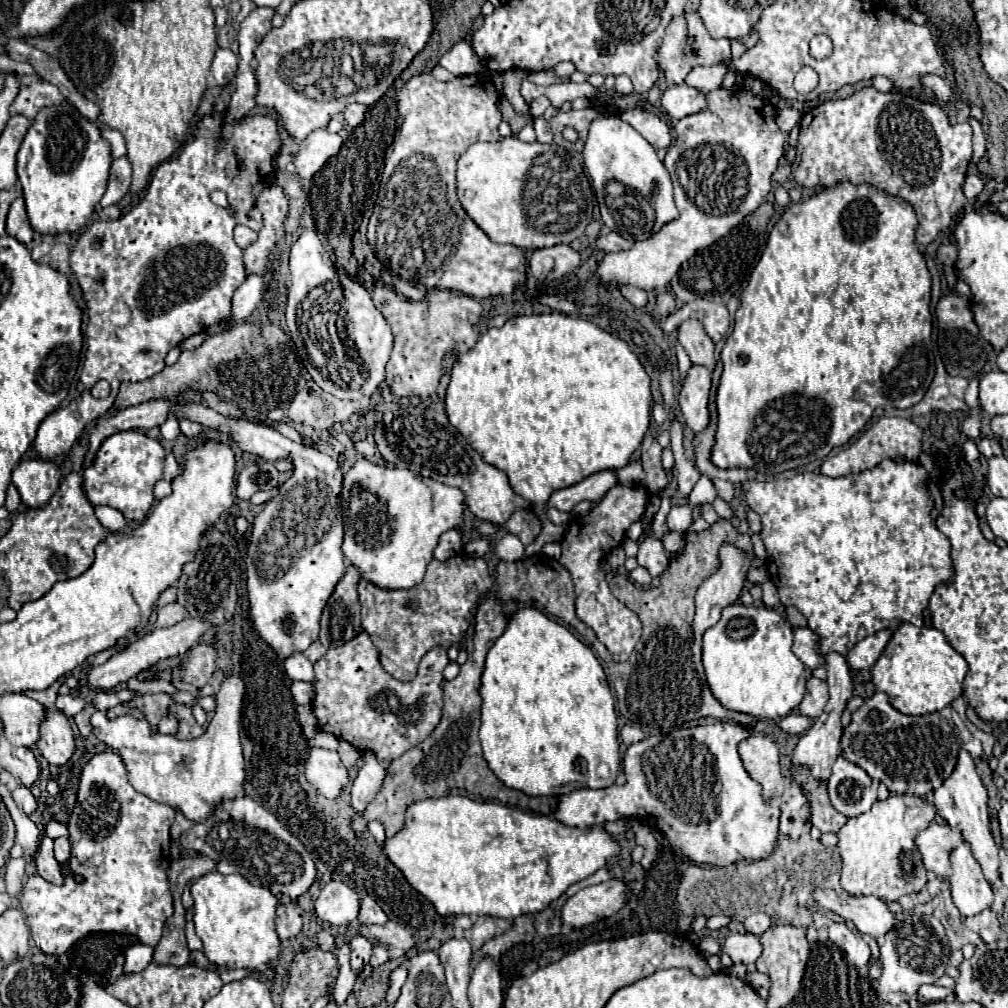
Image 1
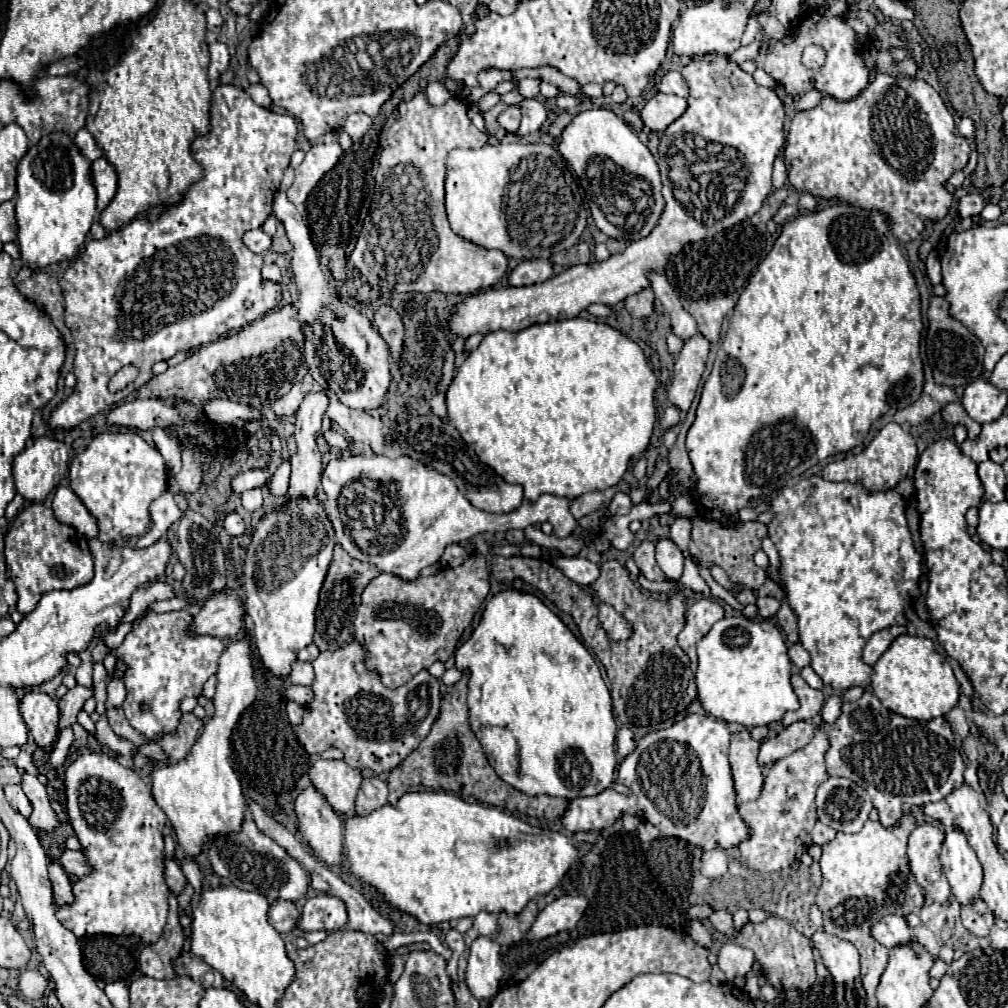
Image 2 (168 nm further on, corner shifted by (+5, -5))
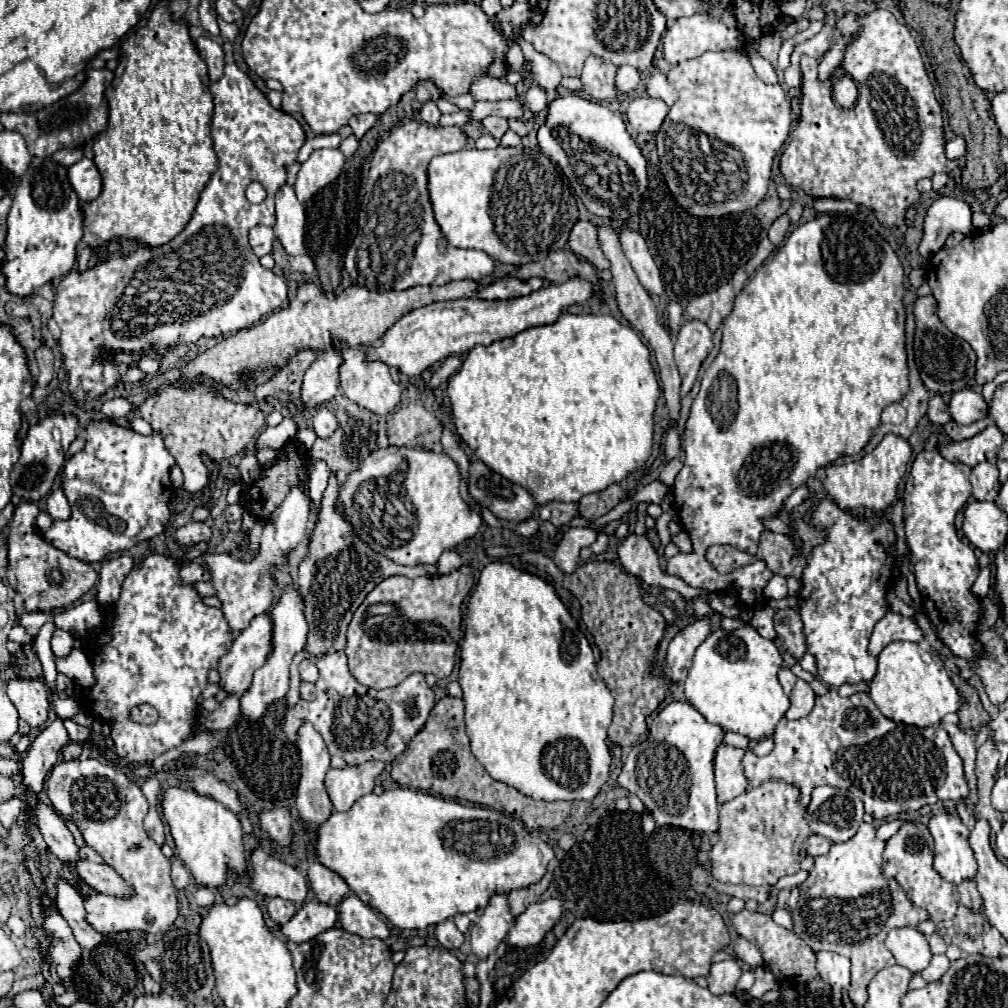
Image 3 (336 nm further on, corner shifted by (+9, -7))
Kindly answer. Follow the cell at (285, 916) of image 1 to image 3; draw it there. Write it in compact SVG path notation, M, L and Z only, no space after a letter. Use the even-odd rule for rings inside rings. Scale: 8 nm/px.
M270 898L266 902L266 910L268 910L268 916L278 924L286 924L296 914L294 904L288 900L282 900L282 898Z

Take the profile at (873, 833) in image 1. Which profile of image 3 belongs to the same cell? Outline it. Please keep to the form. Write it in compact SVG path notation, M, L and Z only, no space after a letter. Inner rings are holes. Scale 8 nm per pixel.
M862 824L856 836L842 844L832 844L826 856L818 856L806 882L800 884L798 912L794 916L794 934L802 938L814 952L832 950L852 960L852 984L848 996L856 1006L868 1000L866 986L878 970L896 964L886 950L884 938L892 928L916 926L922 920L920 908L910 904L896 880L882 876L884 842L876 838L872 824ZM822 900L822 904L814 904Z

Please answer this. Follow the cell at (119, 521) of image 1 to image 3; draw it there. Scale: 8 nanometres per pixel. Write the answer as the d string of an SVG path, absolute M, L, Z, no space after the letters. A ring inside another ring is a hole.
M54 490L48 496L48 514L52 516L52 520L68 520L70 518L70 508L68 508L68 500L64 496L62 490Z

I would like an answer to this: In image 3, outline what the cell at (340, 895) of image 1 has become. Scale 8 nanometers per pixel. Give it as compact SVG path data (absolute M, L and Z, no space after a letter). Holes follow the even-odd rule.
M306 902L296 916L282 926L282 934L292 942L306 942L336 926L336 908L322 902Z

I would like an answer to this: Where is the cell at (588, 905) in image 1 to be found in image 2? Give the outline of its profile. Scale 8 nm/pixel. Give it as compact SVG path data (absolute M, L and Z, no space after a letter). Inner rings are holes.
M562 896L538 912L530 934L534 940L544 940L562 930L572 930L588 908L584 896Z

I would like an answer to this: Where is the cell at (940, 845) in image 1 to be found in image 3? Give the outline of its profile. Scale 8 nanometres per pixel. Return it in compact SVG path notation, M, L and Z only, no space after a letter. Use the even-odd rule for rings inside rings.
M904 822L902 828L886 842L884 874L896 878L902 890L908 894L908 898L916 906L924 908L934 922L940 922L940 920L950 920L956 914L958 892L954 884L944 882L940 874L932 868L932 850L934 850L934 840L928 826Z

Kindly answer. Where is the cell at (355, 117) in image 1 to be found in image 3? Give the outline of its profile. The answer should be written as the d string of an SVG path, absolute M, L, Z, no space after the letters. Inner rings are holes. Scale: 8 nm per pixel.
M358 114L358 116L352 116L348 124L350 124L354 136L360 140L372 128L372 124L376 122L376 118L378 118L376 114Z

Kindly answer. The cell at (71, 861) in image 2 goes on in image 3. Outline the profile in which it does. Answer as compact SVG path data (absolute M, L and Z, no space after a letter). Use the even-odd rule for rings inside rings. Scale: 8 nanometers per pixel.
M78 860L76 870L78 870L80 880L86 882L88 886L92 886L96 892L104 892L104 894L112 894L112 896L130 894L124 880L106 864L94 864L90 860Z

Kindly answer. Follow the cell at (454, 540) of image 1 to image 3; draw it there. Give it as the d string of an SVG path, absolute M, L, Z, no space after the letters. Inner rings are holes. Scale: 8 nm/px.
M446 550L442 556L440 556L440 560L438 560L438 572L440 574L450 574L450 572L454 572L454 570L458 570L460 566L464 564L464 560L460 558L460 554L456 552L456 550Z

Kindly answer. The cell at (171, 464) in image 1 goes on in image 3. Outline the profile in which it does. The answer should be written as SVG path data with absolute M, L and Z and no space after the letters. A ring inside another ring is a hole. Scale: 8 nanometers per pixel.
M190 522L174 530L174 542L178 546L194 546L198 542L210 544L212 540L212 528L206 522Z

